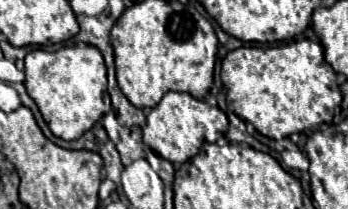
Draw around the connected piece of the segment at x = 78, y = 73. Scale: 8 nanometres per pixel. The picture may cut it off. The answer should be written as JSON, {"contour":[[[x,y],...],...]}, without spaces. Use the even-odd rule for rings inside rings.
{"contour":[[[93,45],[61,47],[57,51],[29,51],[25,57],[25,87],[29,97],[37,103],[51,133],[65,141],[79,139],[111,109],[105,61],[101,51]]]}

